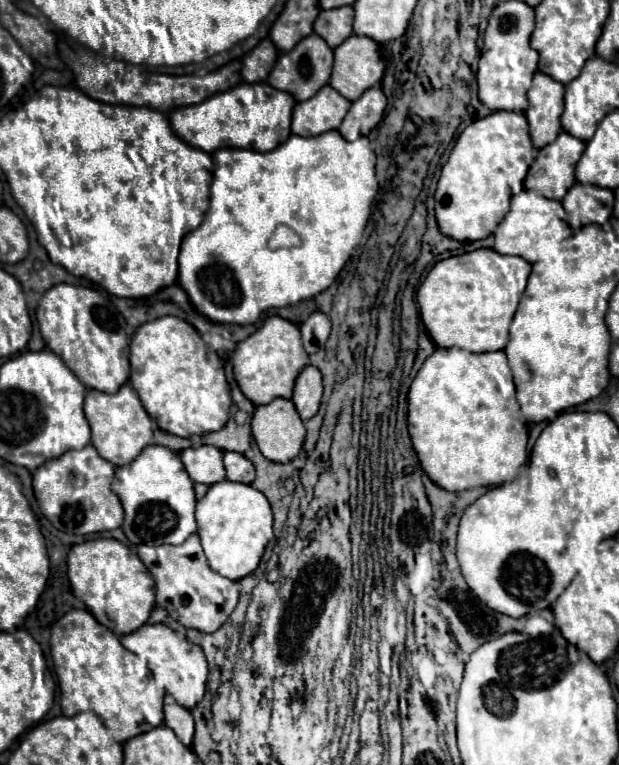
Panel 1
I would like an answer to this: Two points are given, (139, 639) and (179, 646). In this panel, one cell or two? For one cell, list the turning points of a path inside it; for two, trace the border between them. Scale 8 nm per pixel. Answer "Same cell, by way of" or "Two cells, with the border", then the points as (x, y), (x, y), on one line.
Same cell, by way of (159, 641)

